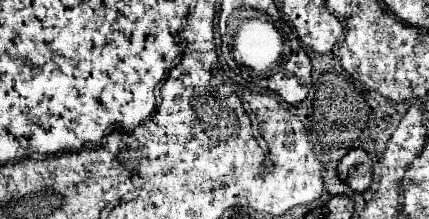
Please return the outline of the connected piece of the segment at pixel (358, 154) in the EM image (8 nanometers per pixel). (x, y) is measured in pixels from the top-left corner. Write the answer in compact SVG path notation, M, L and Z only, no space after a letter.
M363 149L349 151L337 165L341 179L353 191L365 191L373 181L373 161Z

